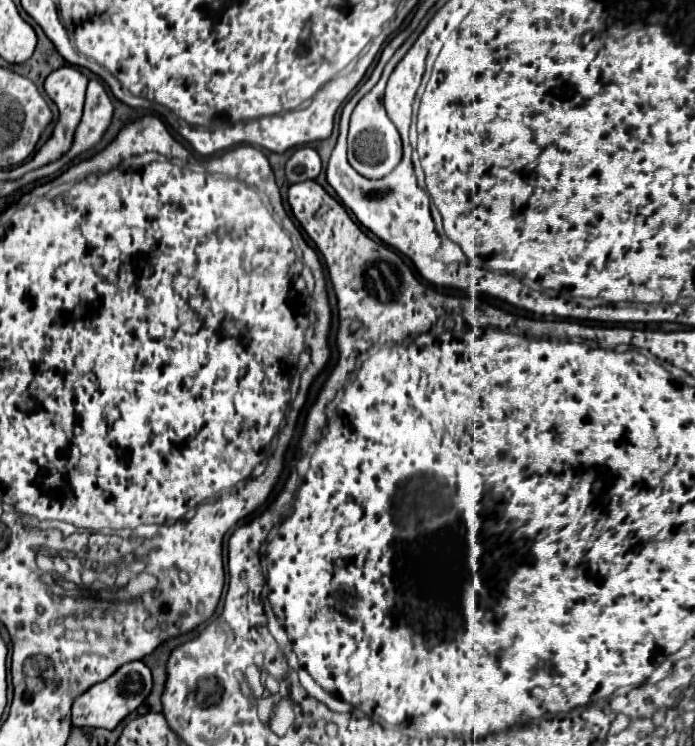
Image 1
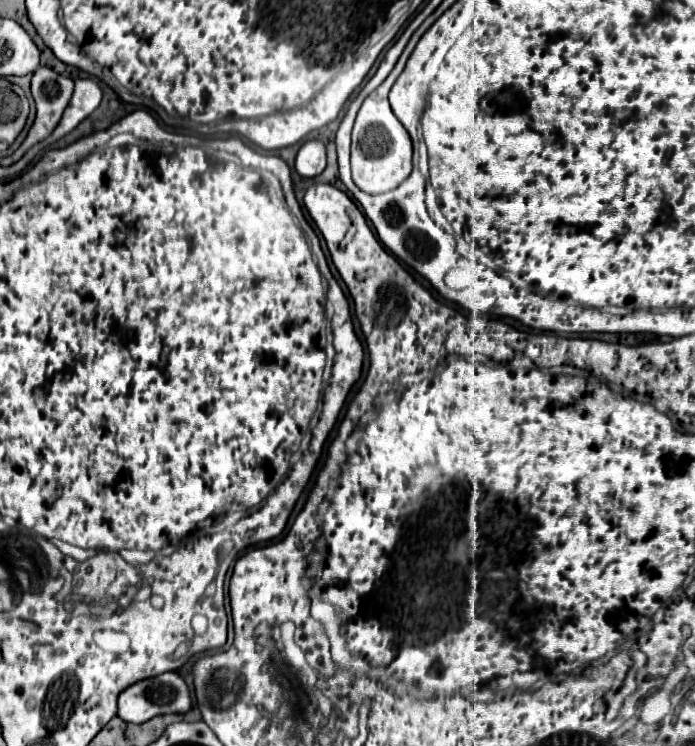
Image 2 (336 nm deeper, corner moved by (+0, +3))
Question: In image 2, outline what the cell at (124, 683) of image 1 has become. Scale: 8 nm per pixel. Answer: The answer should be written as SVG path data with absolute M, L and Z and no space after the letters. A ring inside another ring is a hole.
M162 673L136 681L118 695L118 717L126 723L136 723L136 725L146 723L148 719L164 713L186 713L190 707L192 707L190 691L178 673Z

